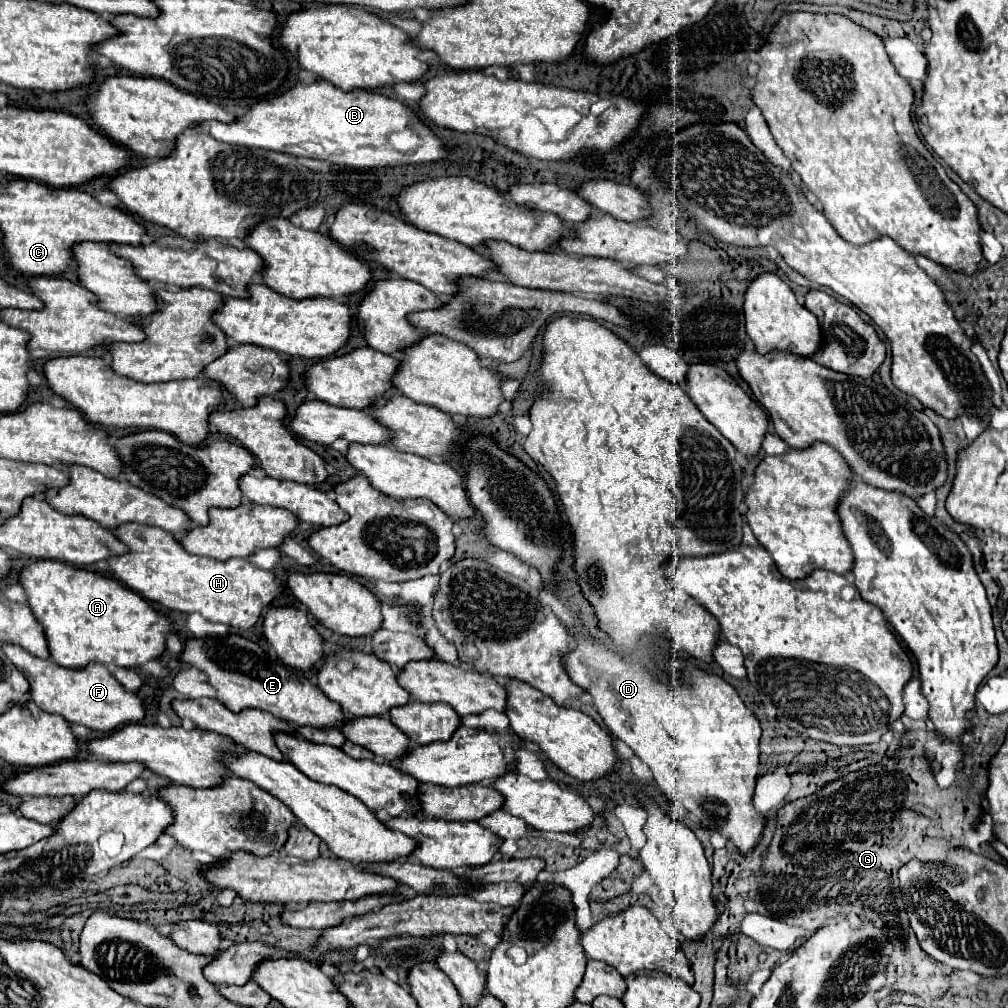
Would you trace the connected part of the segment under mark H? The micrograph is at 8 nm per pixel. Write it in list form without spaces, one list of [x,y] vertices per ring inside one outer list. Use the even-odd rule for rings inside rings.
[[[123,525],[115,535],[131,549],[123,557],[111,557],[109,565],[115,577],[129,589],[151,603],[181,613],[199,613],[207,621],[225,623],[237,629],[251,629],[263,609],[283,597],[283,591],[271,571],[255,567],[249,559],[231,559],[227,563],[211,561],[211,557],[191,555],[179,539],[163,529],[147,529],[147,525]]]

